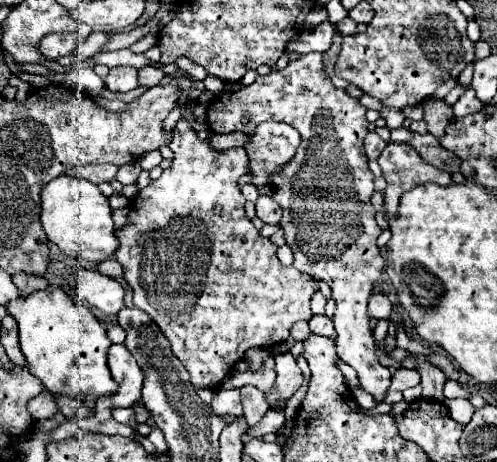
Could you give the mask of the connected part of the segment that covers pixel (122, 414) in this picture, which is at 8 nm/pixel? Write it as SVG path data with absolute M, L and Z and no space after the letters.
M128 407L128 409L112 409L112 417L118 423L126 423L130 427L136 427L136 419L134 419L134 409L132 407Z

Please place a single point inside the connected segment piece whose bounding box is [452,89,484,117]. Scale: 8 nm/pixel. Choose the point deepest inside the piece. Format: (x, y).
(468, 103)

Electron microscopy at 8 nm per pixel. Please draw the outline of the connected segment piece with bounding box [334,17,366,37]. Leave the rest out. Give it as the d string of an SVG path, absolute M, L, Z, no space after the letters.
M346 17L346 19L342 19L342 21L338 21L338 23L334 23L334 29L342 35L342 37L346 37L346 35L354 35L354 33L362 33L364 29L366 29L366 25L358 25L358 23L354 23L350 17Z

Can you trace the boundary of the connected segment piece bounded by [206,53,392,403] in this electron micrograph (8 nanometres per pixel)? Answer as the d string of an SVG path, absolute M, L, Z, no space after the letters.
M306 53L296 61L290 61L286 69L272 71L264 77L256 77L256 81L240 91L226 91L212 99L206 113L206 123L210 131L214 133L232 133L240 131L242 117L246 115L250 123L258 125L262 121L284 121L292 125L296 131L300 131L300 147L292 161L288 161L284 167L276 171L276 175L270 177L272 185L272 199L282 209L282 221L280 227L284 229L286 245L292 249L294 255L294 267L302 273L312 275L314 279L326 281L332 291L332 299L336 301L336 309L332 315L334 329L338 333L336 339L336 353L342 361L346 361L356 373L360 387L374 397L376 403L382 403L386 399L386 391L390 387L390 371L380 365L376 357L376 341L368 327L368 297L372 293L372 287L376 279L380 277L384 269L384 257L380 255L380 249L376 245L376 239L380 235L380 227L374 221L374 207L370 203L370 197L374 193L374 175L368 169L368 157L364 155L364 137L368 133L368 121L366 121L366 109L360 105L358 99L352 99L346 95L344 89L336 89L330 81L330 77L324 73L322 65L324 55Z

